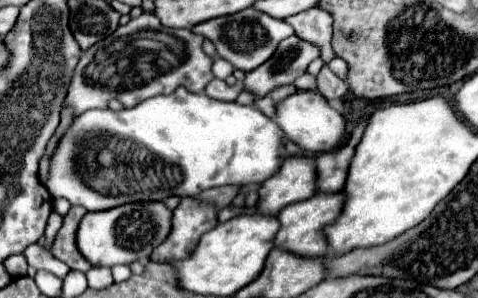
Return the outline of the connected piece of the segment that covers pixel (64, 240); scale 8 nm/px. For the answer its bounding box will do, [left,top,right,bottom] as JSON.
[52,207,92,271]

